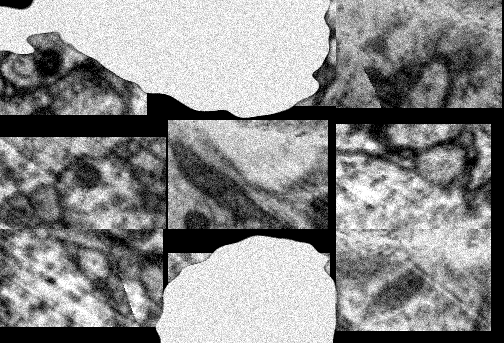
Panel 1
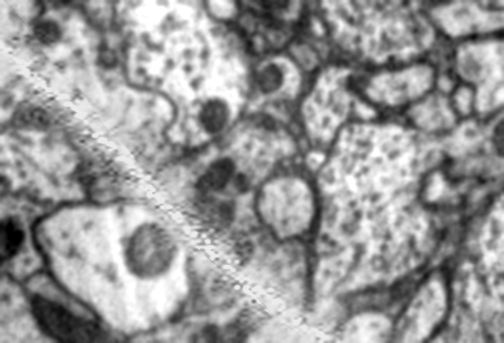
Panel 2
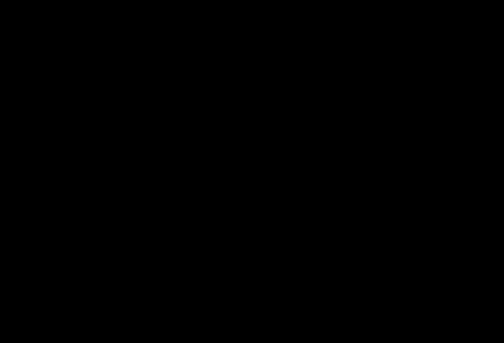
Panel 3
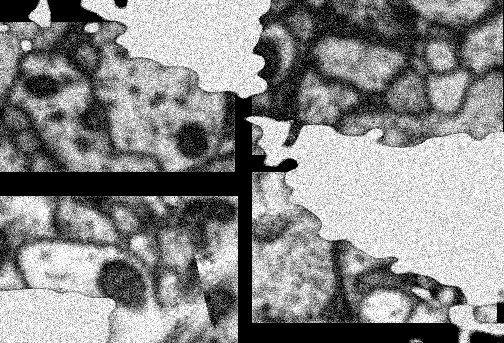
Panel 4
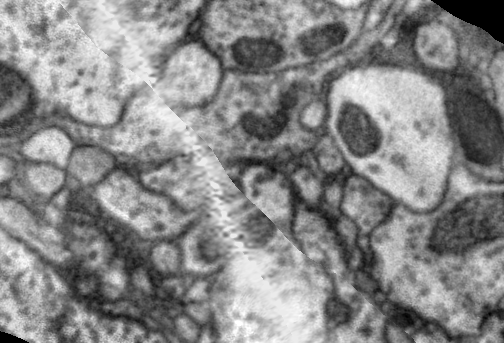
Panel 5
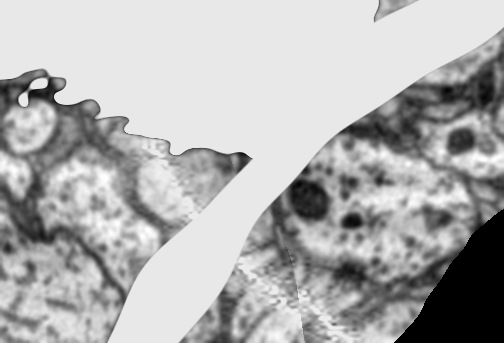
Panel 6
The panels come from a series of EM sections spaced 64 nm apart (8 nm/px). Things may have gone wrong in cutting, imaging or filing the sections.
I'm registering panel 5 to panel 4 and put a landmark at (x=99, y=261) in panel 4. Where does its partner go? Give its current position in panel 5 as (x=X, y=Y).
(x=372, y=165)

